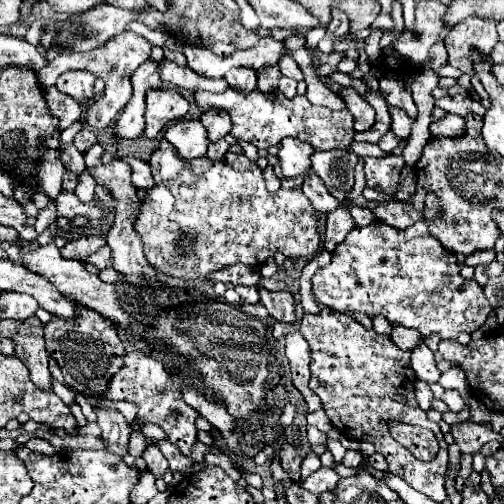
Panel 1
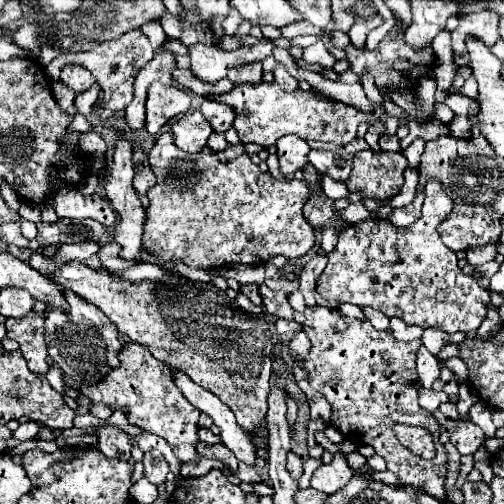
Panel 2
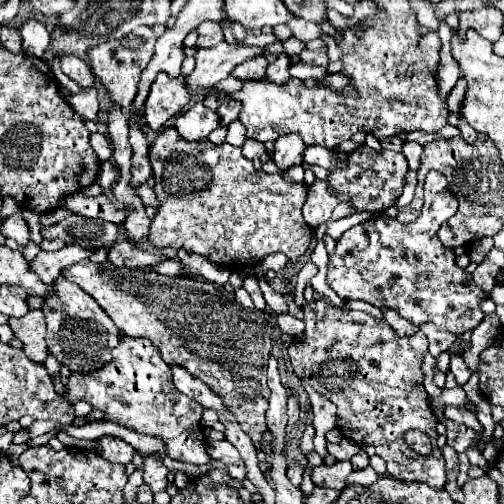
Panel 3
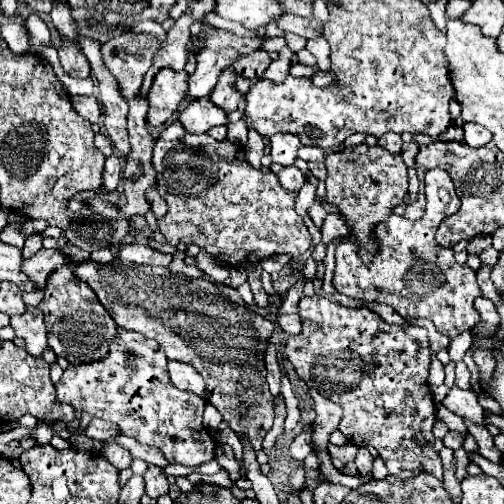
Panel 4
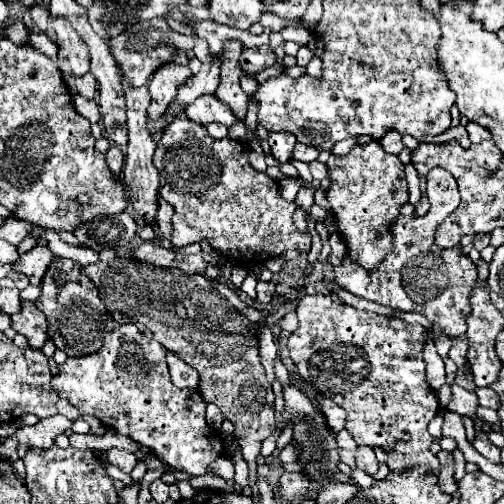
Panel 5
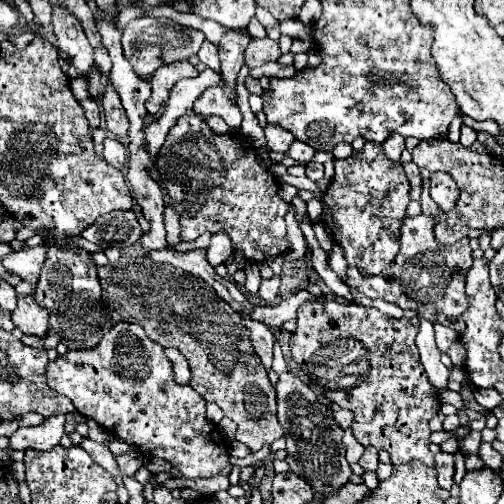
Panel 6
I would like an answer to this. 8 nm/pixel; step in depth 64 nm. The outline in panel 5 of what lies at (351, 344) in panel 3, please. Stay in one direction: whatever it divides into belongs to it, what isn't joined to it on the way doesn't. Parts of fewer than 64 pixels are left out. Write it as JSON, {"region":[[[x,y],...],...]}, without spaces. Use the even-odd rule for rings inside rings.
{"region":[[[326,294],[304,296],[296,308],[300,326],[288,338],[290,358],[296,364],[300,376],[310,382],[318,394],[330,398],[348,412],[346,430],[354,436],[358,446],[380,446],[388,454],[390,470],[404,470],[412,464],[424,464],[438,472],[438,460],[430,452],[432,436],[428,432],[428,422],[438,414],[440,402],[436,392],[426,382],[422,344],[424,326],[408,324],[400,318],[388,318],[382,314],[358,310],[344,302],[336,302]]]}

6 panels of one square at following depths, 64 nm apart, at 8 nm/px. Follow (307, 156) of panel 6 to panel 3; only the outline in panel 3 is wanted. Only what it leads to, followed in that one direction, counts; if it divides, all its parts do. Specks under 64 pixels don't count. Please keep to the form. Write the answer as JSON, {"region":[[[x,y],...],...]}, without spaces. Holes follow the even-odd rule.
{"region":[[[308,146],[306,150],[304,150],[304,162],[308,162],[308,164],[318,164],[318,166],[322,166],[322,168],[334,168],[334,158],[338,158],[338,154],[332,154],[330,150],[326,150],[326,148],[320,148],[320,146]]]}

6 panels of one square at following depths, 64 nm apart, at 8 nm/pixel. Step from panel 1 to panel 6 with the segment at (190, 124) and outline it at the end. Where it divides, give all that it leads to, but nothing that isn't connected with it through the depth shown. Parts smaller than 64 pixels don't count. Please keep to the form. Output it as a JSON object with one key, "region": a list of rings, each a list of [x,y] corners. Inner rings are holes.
{"region":[[[220,80],[218,84],[204,90],[200,100],[196,100],[194,112],[208,118],[212,114],[218,114],[224,118],[224,122],[230,128],[240,128],[242,124],[242,112],[234,100],[234,90],[226,80]]]}

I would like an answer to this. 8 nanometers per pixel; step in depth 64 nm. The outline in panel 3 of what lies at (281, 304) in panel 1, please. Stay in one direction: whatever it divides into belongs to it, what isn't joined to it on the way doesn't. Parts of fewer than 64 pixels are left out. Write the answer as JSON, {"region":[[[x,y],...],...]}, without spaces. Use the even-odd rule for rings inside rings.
{"region":[[[260,278],[260,288],[262,288],[262,294],[264,294],[264,298],[266,298],[266,304],[274,310],[274,312],[286,312],[286,302],[284,302],[284,298],[282,298],[282,294],[278,294],[278,292],[274,292],[272,288],[270,288],[270,284],[268,284],[268,280],[266,278]]]}

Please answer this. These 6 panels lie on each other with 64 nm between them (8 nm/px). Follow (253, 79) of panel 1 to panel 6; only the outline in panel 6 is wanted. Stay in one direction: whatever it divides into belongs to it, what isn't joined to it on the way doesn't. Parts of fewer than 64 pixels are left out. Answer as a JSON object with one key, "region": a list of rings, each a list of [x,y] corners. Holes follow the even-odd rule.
{"region":[[[262,38],[262,40],[252,40],[246,48],[246,54],[244,54],[244,62],[248,68],[256,68],[256,66],[262,66],[264,62],[270,62],[270,60],[278,60],[280,58],[280,42],[278,40],[272,40],[272,38]]]}

